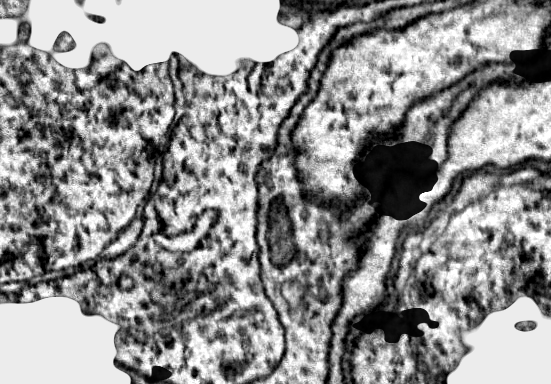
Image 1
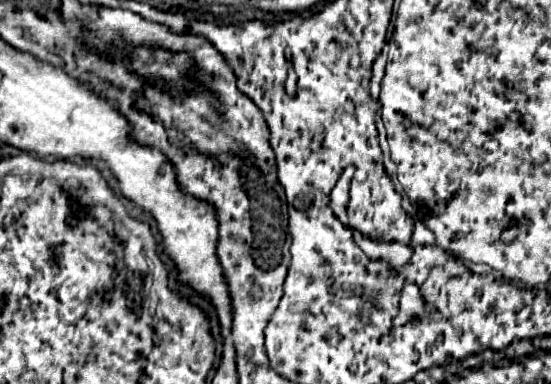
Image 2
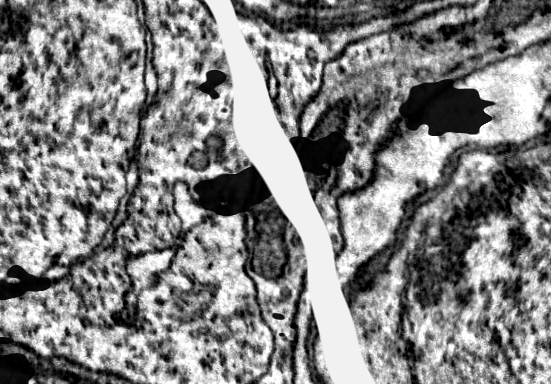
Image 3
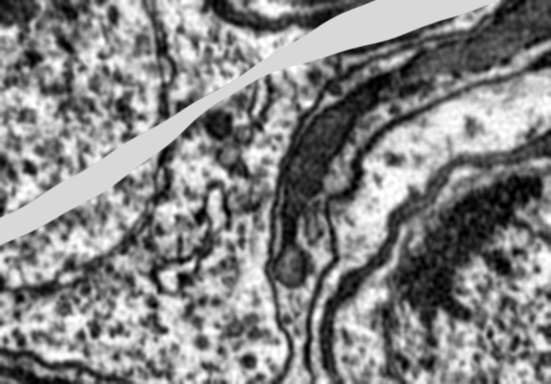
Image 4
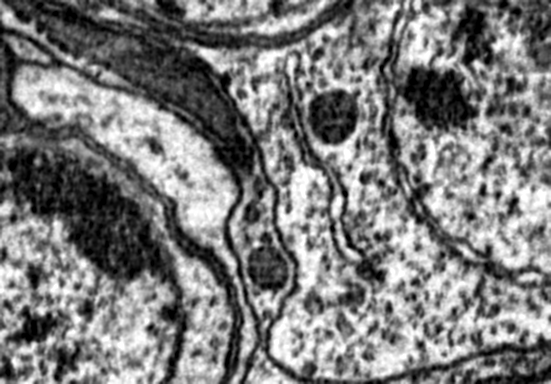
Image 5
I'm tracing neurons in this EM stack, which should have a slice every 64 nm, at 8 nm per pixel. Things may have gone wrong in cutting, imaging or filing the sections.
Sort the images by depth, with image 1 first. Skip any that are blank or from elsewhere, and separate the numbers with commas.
1, 2, 3, 4, 5

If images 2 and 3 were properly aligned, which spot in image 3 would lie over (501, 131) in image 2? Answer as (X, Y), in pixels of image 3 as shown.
(22, 143)

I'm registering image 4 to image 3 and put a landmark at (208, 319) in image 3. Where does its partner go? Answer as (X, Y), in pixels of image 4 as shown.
(221, 324)

